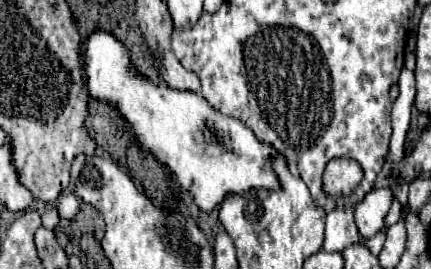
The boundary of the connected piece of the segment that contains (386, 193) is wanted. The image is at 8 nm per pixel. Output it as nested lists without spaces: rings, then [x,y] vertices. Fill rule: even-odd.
[[[374,189],[370,191],[364,201],[356,207],[356,227],[362,237],[372,237],[380,229],[384,229],[384,219],[392,203],[390,189]]]

